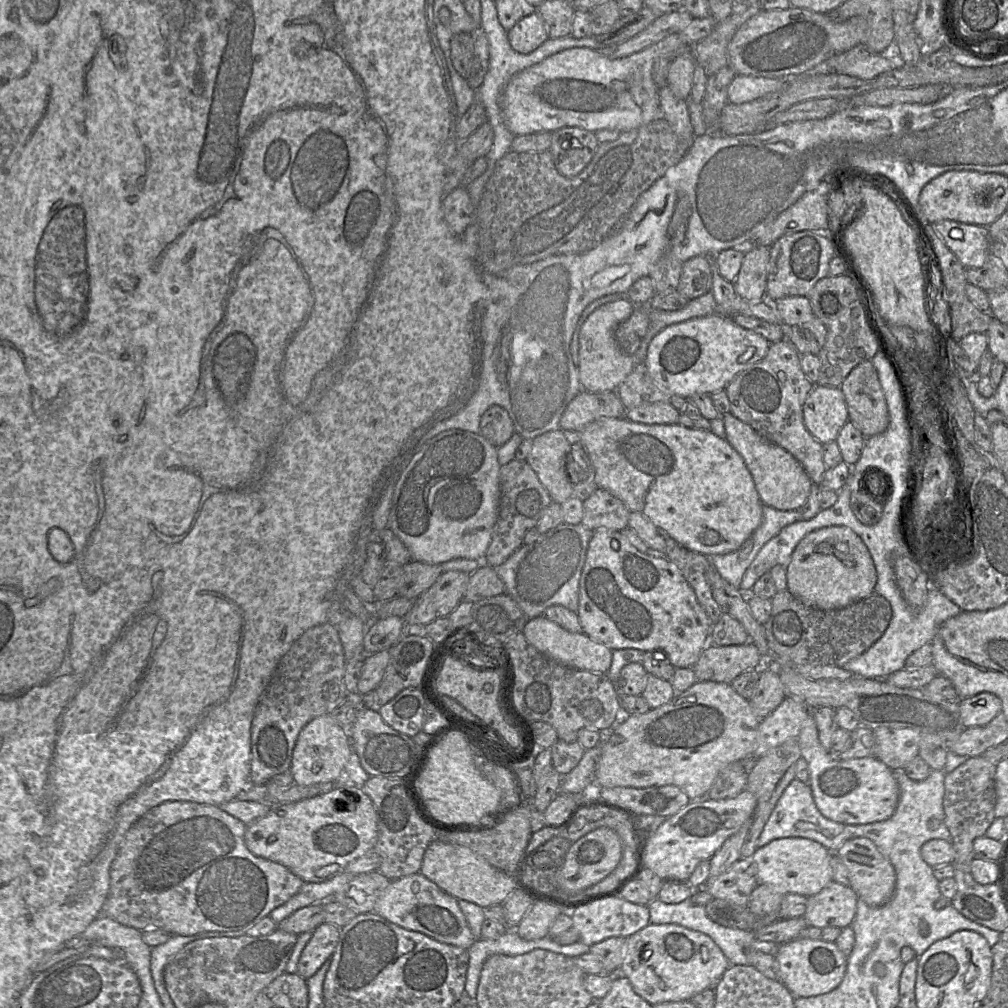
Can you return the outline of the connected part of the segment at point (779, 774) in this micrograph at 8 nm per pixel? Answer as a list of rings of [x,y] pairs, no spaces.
[[[789,739],[781,745],[769,749],[765,754],[756,758],[754,763],[750,766],[746,790],[755,796],[757,805],[752,816],[751,828],[741,848],[741,858],[750,859],[756,851],[757,841],[765,823],[785,789],[796,779],[796,764],[801,757],[798,740]]]

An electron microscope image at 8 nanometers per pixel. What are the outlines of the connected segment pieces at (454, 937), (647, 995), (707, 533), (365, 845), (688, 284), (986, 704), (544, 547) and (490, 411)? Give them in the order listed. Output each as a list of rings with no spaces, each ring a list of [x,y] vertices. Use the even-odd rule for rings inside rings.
[[[420,872],[391,880],[376,900],[373,912],[398,926],[421,932],[441,943],[468,950],[476,941],[457,899]]]
[[[649,923],[646,927],[626,938],[623,960],[617,974],[627,977],[634,992],[650,1005],[665,1002],[690,1001],[690,999],[716,986],[730,963],[707,935],[676,924],[655,925]]]
[[[622,417],[622,418],[600,418],[589,425],[587,425],[579,434],[577,435],[571,435],[571,437],[576,437],[577,440],[580,442],[580,444],[583,446],[584,450],[587,453],[587,456],[594,468],[594,482],[596,483],[598,488],[605,489],[609,491],[612,495],[620,499],[625,503],[625,505],[628,507],[628,509],[631,512],[639,512],[643,514],[645,517],[647,517],[655,526],[658,528],[663,529],[674,541],[676,541],[680,546],[683,548],[686,548],[687,550],[697,552],[700,554],[703,554],[707,557],[711,557],[713,555],[722,555],[722,554],[728,554],[731,553],[737,549],[739,549],[742,544],[752,535],[752,533],[760,526],[762,521],[762,502],[760,500],[759,494],[756,490],[753,478],[751,473],[749,472],[744,459],[742,456],[729,444],[729,442],[726,439],[720,438],[717,435],[715,435],[711,430],[699,430],[699,429],[690,429],[687,428],[679,423],[677,424],[642,424],[630,421],[629,419]]]
[[[335,787],[329,792],[271,807],[262,818],[246,825],[244,842],[256,856],[280,863],[309,883],[321,883],[345,871],[353,860],[374,848],[377,813],[360,787]]]
[[[696,256],[682,264],[677,291],[689,300],[711,291],[712,272],[706,256]]]
[[[989,692],[958,699],[960,718],[964,728],[984,726],[995,718],[1002,709],[999,697]]]
[[[562,522],[540,534],[534,543],[523,544],[501,565],[492,567],[504,583],[504,594],[516,601],[528,619],[543,615],[552,605],[577,612],[580,577],[592,533],[581,523],[571,525]]]
[[[498,405],[488,408],[481,417],[480,435],[499,448],[510,440],[514,426],[509,414]]]

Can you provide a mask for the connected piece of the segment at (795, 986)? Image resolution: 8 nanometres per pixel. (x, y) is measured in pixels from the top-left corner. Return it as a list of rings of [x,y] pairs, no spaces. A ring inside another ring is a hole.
[[[798,937],[779,945],[774,957],[779,965],[780,982],[794,998],[818,996],[833,991],[842,982],[847,967],[847,957],[835,942],[808,938]]]

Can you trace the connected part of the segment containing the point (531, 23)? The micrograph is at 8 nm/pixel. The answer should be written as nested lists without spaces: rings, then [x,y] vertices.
[[[526,7],[526,14],[518,20],[507,37],[511,47],[522,54],[537,49],[548,39],[548,30],[536,7]]]

